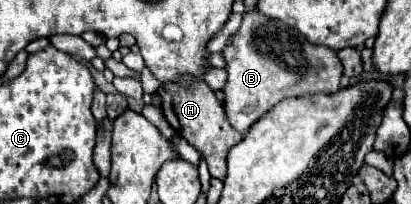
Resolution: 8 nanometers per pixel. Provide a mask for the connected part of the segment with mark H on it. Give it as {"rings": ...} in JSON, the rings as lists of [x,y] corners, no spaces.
{"rings":[[[200,79],[200,81],[192,81],[192,85],[184,85],[184,81],[172,81],[168,85],[160,85],[156,89],[156,95],[160,95],[164,117],[174,127],[174,131],[180,137],[184,137],[192,147],[202,151],[202,157],[208,163],[212,177],[224,179],[226,155],[242,139],[242,135],[230,127],[224,107],[216,99],[214,91],[204,83],[204,79]]]}

